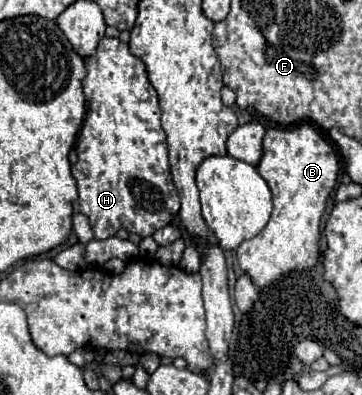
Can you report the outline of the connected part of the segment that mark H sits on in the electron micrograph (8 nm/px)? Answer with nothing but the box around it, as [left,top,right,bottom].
[72,37,180,241]

